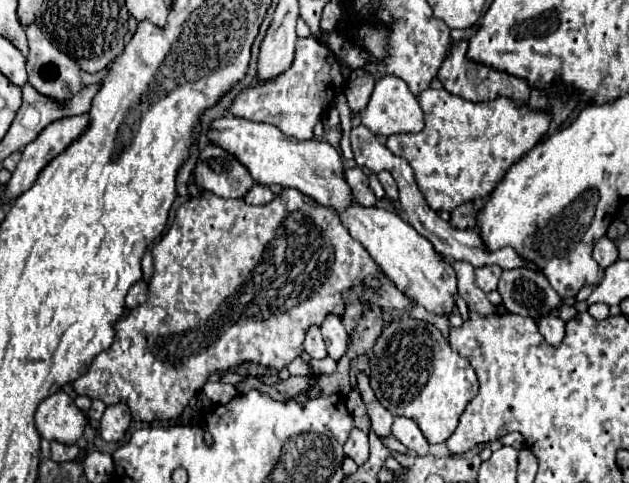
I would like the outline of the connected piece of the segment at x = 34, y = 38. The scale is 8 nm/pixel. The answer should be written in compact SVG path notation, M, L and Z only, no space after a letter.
M33 23L27 27L27 41L29 41L29 55L27 55L27 73L29 73L29 83L45 97L51 97L57 103L65 103L69 101L75 93L79 93L81 85L81 69L77 67L77 63L67 57L65 53L61 53L49 39L43 37L41 29Z

